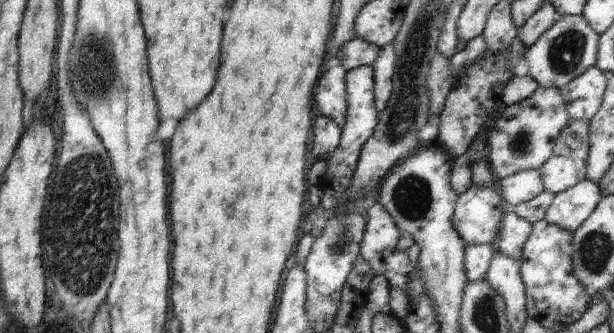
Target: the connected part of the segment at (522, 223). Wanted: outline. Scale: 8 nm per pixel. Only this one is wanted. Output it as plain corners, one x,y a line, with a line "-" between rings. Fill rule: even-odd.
506,207
501,228
491,246
494,251
498,250
505,256
519,260
532,228
532,223
527,222
524,218
516,215
509,207

